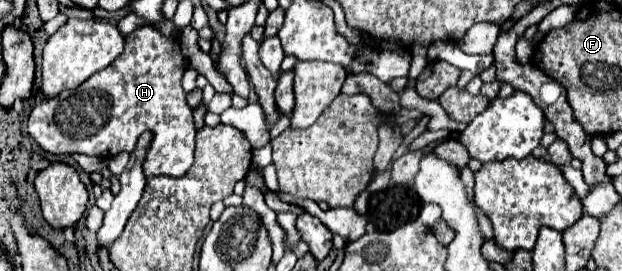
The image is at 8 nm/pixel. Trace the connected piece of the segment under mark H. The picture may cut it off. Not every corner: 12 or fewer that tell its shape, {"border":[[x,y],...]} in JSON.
{"border":[[150,25],[76,89],[38,103],[30,137],[100,159],[152,141],[146,177],[180,177],[194,117],[176,37]]}

